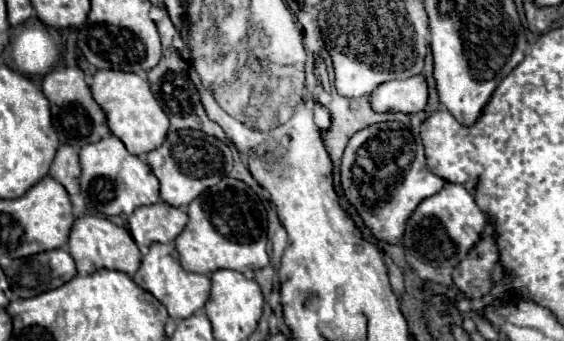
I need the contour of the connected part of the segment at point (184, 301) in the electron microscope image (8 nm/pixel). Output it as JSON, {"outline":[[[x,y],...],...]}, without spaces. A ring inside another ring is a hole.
{"outline":[[[152,244],[150,252],[142,258],[142,266],[132,276],[132,280],[148,290],[164,308],[168,310],[170,318],[188,318],[194,312],[202,310],[208,296],[210,296],[210,278],[206,274],[186,272],[178,262],[178,252],[174,244]]]}

